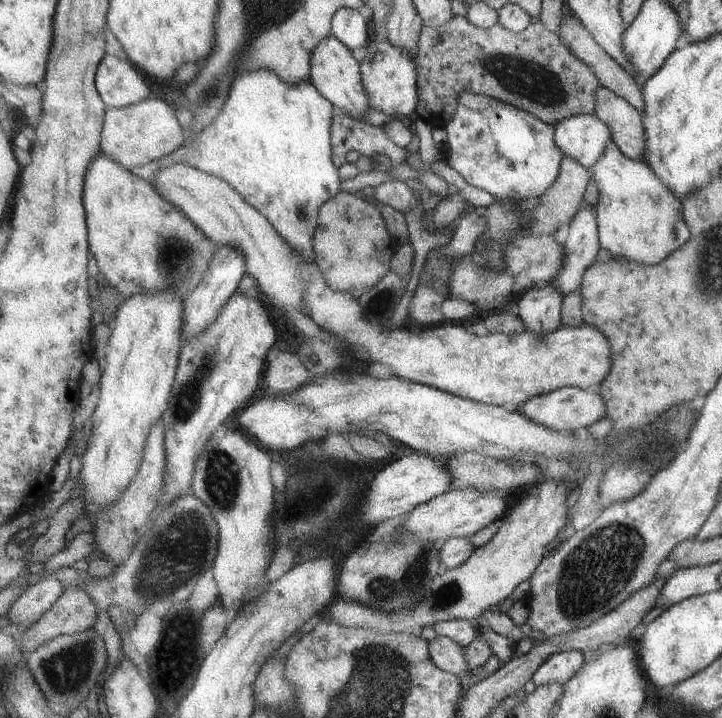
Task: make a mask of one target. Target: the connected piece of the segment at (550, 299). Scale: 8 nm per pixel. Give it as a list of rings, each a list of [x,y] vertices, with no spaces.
[[[551,280],[547,283],[543,288],[525,291],[518,302],[518,316],[525,328],[540,335],[556,330],[561,324],[563,296]]]

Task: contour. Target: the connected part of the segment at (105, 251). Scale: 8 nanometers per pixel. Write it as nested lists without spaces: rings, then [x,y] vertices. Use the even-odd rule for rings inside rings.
[[[102,150],[91,160],[85,176],[84,204],[88,217],[88,239],[91,256],[109,286],[117,288],[127,299],[137,294],[173,292],[183,304],[193,296],[209,272],[217,245],[211,241],[181,210],[162,197],[147,180],[133,174]]]

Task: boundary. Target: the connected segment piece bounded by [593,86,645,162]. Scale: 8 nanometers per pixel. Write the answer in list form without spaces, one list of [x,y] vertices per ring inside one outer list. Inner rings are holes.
[[[601,86],[597,90],[597,104],[593,114],[608,127],[612,144],[618,152],[630,160],[643,162],[645,138],[639,112]]]

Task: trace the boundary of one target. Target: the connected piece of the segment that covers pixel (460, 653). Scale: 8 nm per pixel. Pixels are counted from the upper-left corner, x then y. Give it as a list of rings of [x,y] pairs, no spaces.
[[[438,636],[429,642],[429,652],[431,660],[441,668],[441,670],[462,676],[469,670],[469,662],[465,658],[465,650],[460,644],[455,644],[455,640],[446,636]]]

